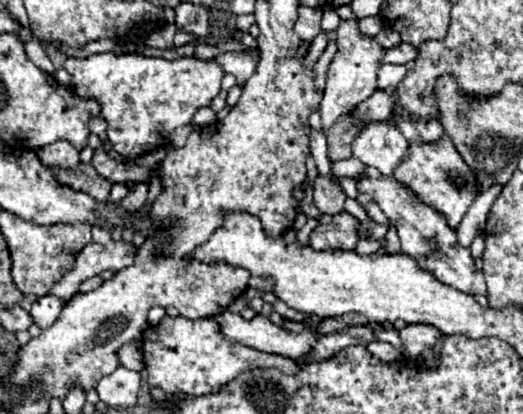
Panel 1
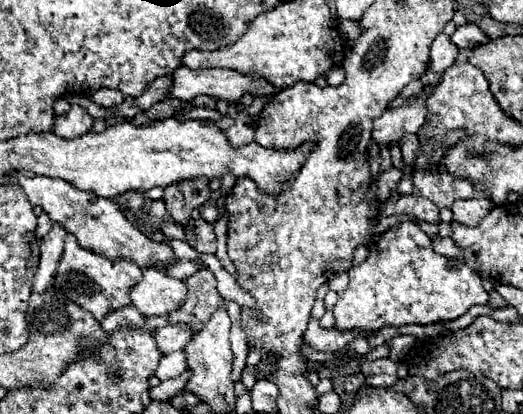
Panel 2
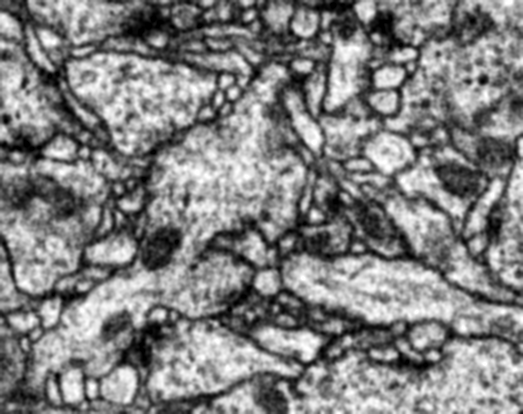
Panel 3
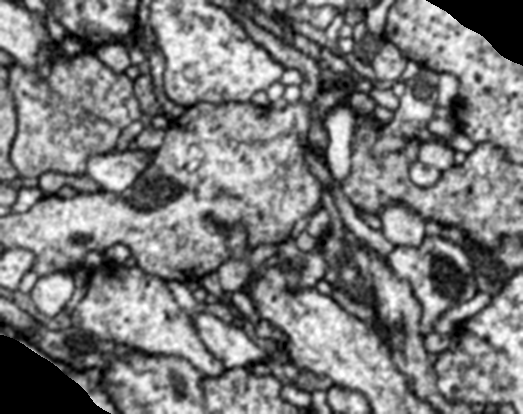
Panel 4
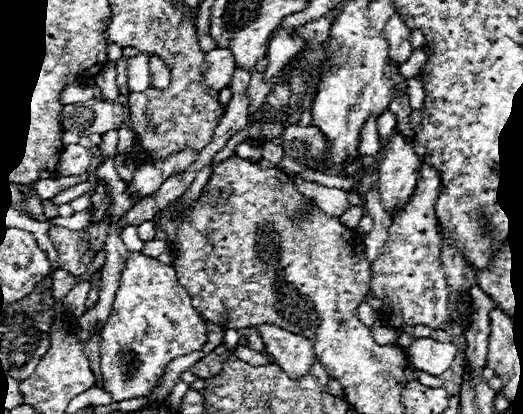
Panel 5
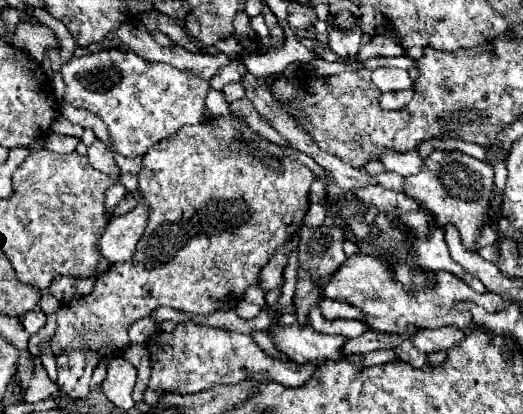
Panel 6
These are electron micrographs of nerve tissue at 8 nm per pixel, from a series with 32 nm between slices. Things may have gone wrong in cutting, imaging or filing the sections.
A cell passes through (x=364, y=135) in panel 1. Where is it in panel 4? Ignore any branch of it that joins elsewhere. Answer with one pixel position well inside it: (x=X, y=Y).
(x=402, y=227)

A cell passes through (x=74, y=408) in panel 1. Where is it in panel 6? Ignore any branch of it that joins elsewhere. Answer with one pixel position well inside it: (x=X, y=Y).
(x=74, y=368)

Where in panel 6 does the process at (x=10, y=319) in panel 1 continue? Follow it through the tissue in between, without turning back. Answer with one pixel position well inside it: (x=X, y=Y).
(x=36, y=320)

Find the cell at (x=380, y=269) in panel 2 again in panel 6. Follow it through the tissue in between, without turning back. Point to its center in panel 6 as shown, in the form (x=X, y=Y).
(x=142, y=102)

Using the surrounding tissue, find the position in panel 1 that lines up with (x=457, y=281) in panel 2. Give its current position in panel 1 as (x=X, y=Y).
(x=91, y=86)

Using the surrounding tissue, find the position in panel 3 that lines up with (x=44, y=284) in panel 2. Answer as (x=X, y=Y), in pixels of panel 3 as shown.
(x=491, y=187)

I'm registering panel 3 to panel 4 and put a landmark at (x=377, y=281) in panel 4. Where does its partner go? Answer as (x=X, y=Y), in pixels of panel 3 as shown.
(x=398, y=216)

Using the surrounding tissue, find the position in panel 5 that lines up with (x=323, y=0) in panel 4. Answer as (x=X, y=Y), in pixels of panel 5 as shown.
(x=49, y=245)

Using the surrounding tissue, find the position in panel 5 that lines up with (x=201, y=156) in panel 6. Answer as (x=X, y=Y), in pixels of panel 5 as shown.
(x=208, y=266)

